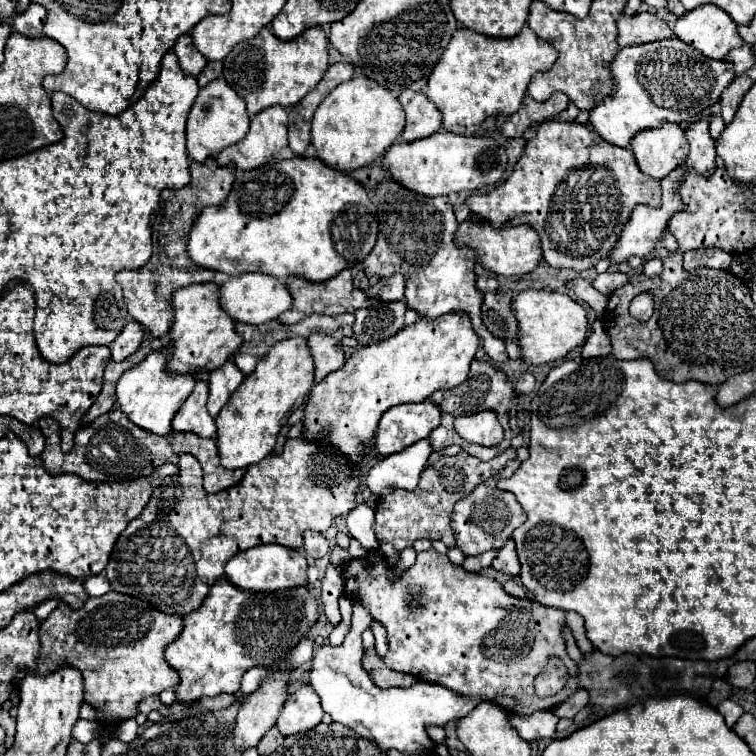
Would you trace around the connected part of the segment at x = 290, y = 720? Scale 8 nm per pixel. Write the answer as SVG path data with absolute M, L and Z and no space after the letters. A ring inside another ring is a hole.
M302 684L284 704L276 728L284 734L298 734L298 732L306 732L314 726L318 726L322 722L324 710L320 706L320 698L318 694L314 694L314 690L310 690L308 684Z

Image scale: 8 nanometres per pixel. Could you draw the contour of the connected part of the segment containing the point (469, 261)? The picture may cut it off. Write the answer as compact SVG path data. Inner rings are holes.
M390 176L378 184L372 198L378 206L378 220L380 220L380 234L374 250L364 260L364 272L368 276L390 278L394 274L402 274L406 278L406 304L420 318L434 320L448 312L466 312L472 320L474 332L482 340L482 348L486 354L498 362L508 362L506 346L502 340L488 334L486 326L480 318L482 306L482 292L476 288L476 252L472 248L456 248L454 234L458 230L458 220L454 216L452 204L446 196L426 198L416 192L406 190Z

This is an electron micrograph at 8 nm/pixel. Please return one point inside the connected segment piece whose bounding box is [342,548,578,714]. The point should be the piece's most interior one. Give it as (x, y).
(446, 626)

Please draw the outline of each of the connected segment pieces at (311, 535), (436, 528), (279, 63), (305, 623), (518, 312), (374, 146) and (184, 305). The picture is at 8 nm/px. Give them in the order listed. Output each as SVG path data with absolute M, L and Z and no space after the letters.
M306 532L304 534L304 552L310 558L322 558L330 552L330 542L320 532Z
M506 448L500 456L482 462L468 452L460 452L456 456L442 456L434 466L426 468L420 476L418 486L408 492L408 490L394 490L386 498L378 500L376 506L376 520L374 520L374 532L376 540L380 544L390 542L398 552L412 546L420 538L428 540L442 540L448 548L454 548L454 534L450 530L450 516L454 504L468 496L480 482L496 476L508 460L516 458L514 448Z
M266 26L260 30L256 38L244 40L238 46L234 46L234 50L224 60L224 80L246 100L250 116L256 116L258 112L270 106L282 106L282 108L296 106L310 90L314 90L314 86L324 78L326 70L328 70L328 40L320 26L308 28L298 38L288 40L288 42L276 38Z
M220 578L208 592L204 604L184 616L180 636L164 652L166 662L180 676L180 684L174 690L176 702L194 702L238 692L240 678L246 670L280 660L282 654L306 638L316 618L316 596L306 586L256 594L244 592Z
M524 290L514 298L512 310L518 320L520 360L526 364L538 366L560 360L586 340L588 330L586 310L578 302L574 302L568 294L546 290Z
M352 78L336 86L312 118L312 146L318 158L334 170L352 172L384 156L406 126L400 100L370 78Z
M192 284L180 288L172 294L170 302L174 310L172 328L166 342L166 346L172 350L172 358L166 364L170 374L212 372L230 360L230 356L242 344L242 336L236 334L232 318L220 308L216 284Z

